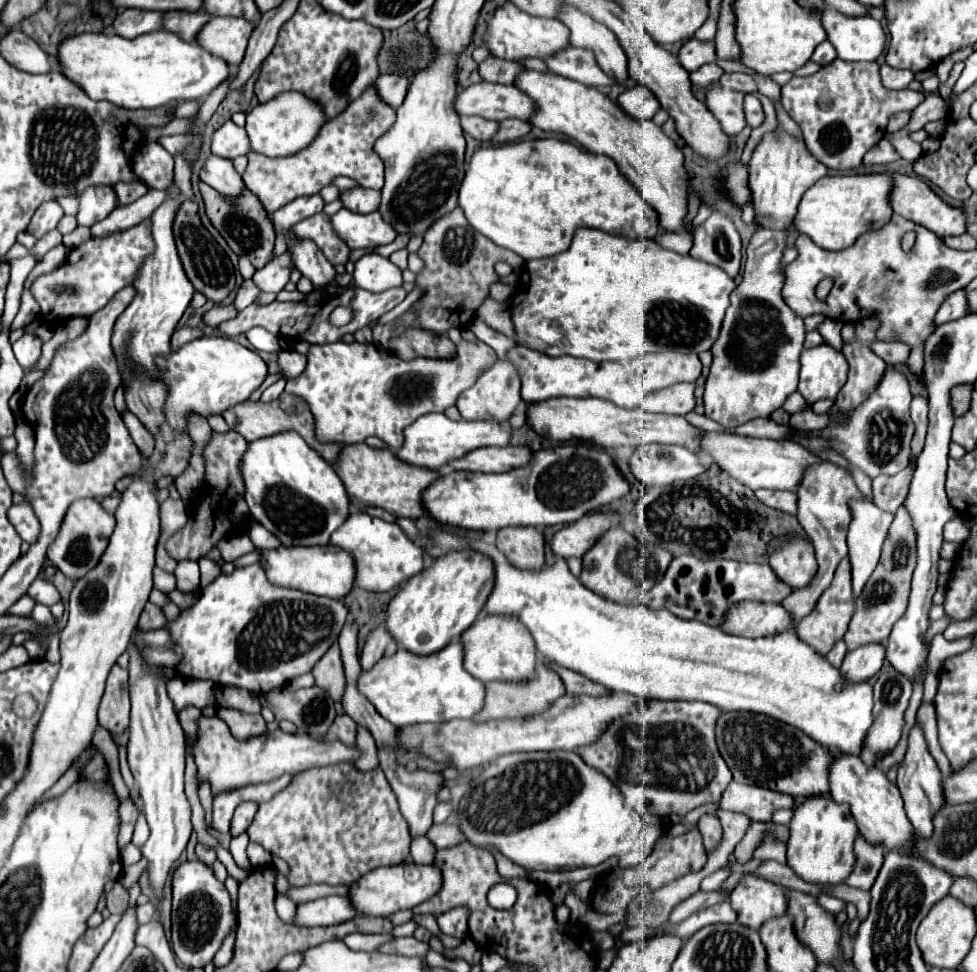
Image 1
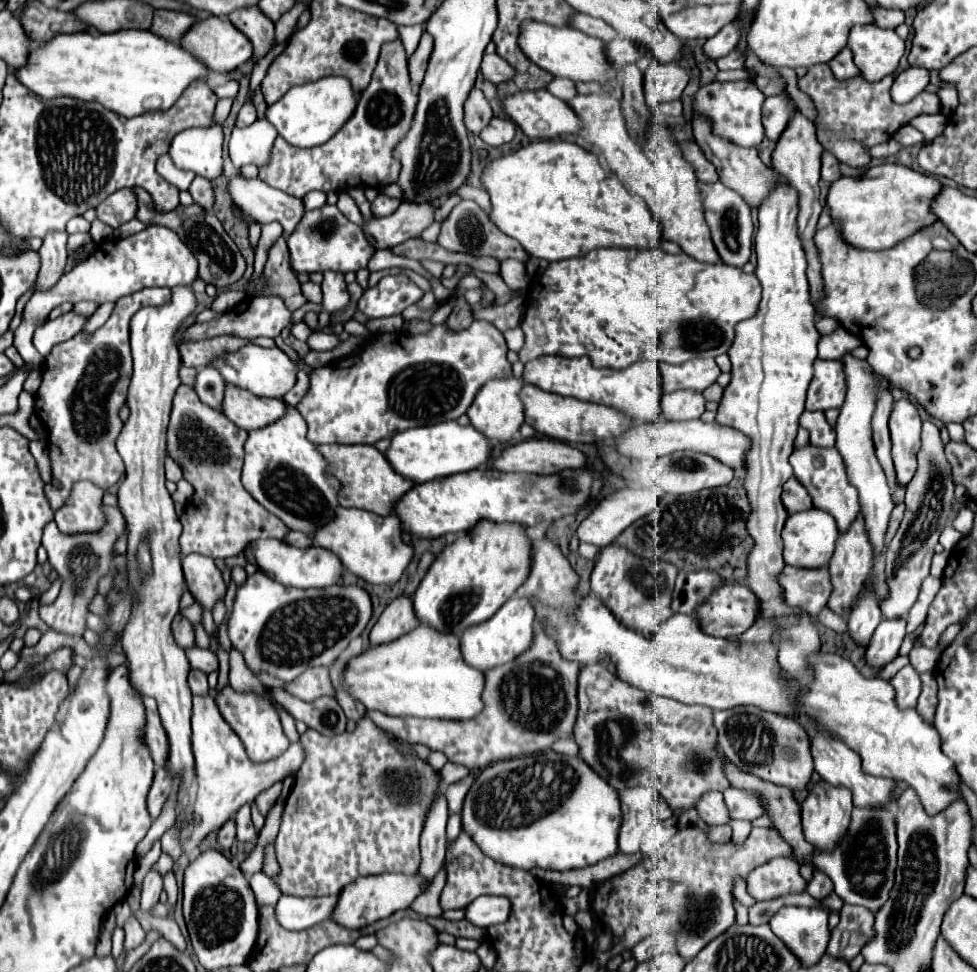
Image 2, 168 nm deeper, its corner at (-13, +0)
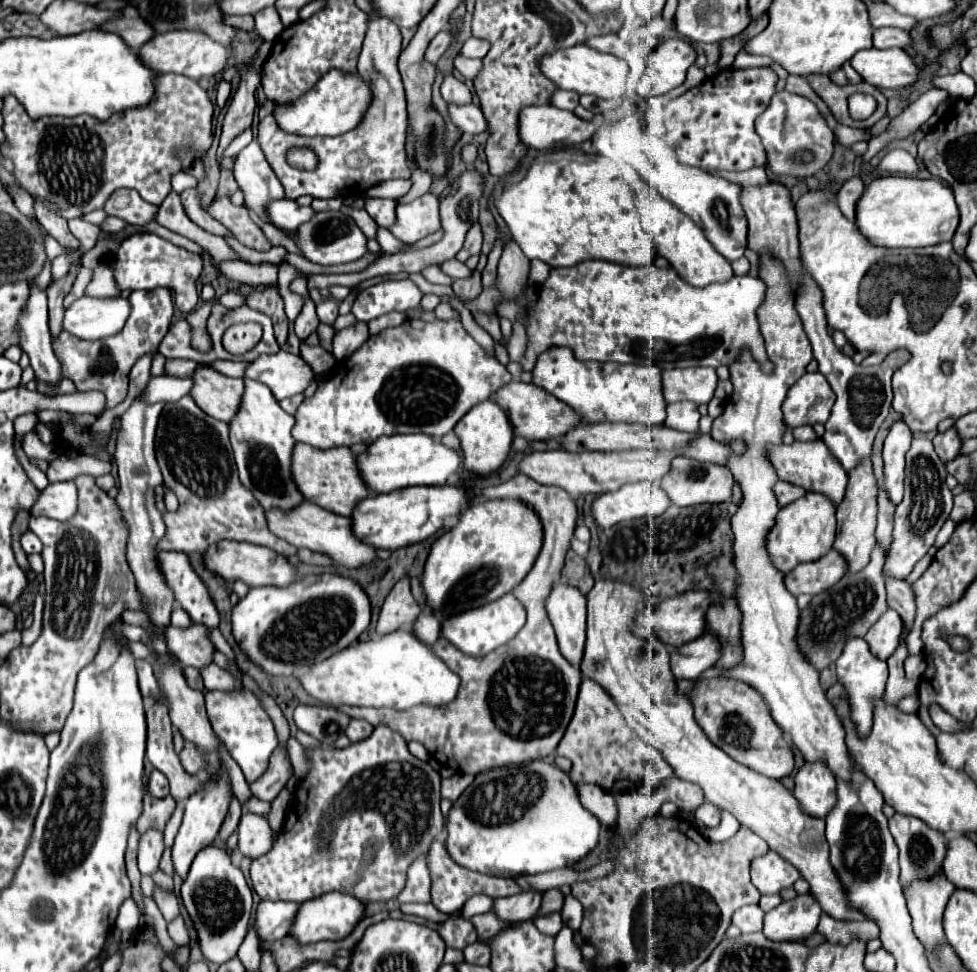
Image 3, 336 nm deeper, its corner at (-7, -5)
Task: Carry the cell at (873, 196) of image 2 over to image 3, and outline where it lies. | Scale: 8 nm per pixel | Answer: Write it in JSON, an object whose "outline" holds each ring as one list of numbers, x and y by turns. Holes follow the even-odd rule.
{"outline":[[882,176,872,180,856,202,856,226,872,246,916,248,952,240,958,226,954,194,940,180]]}

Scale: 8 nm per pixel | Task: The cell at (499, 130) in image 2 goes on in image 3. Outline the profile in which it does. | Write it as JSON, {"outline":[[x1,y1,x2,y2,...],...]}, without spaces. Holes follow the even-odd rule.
{"outline":[[470,104,470,106,448,106,448,112,450,112,452,122,460,130,464,130,468,134,488,132,486,118,484,118,480,106,476,106,476,104]]}

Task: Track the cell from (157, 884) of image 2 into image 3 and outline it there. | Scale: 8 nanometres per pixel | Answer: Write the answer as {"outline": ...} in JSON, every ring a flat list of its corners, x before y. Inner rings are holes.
{"outline":[[148,830,140,838,140,848,138,848,138,868,144,876,152,876,158,870,158,862,164,850,162,842,162,832]]}

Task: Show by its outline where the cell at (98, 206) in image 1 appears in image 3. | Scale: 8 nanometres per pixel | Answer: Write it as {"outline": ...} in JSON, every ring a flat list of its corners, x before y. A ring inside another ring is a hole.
{"outline":[[116,190,104,206,108,216,116,216,128,224,148,224,154,220,158,206,152,206,140,198,134,190]]}

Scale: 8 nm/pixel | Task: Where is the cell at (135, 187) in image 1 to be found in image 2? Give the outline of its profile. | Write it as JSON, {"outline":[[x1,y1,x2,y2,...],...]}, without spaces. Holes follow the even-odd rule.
{"outline":[[136,189,136,195,140,199,140,209,138,209,138,219,146,225,164,225,164,227,170,227,174,229,182,239,184,243,192,249,192,253,196,255,198,259,198,277,204,281,204,283,212,283,216,287,226,287,226,285,232,285,236,283,242,275,244,275,244,269,246,269,246,261,244,257,240,255,238,247,234,245,234,241,228,237,228,233,222,229,222,223,216,219,216,215,212,211,204,211,200,209,200,205,190,205,190,207,182,207,178,205,176,209,168,211,168,213,158,213,154,209,154,201,152,197,148,197,148,193,144,189]]}

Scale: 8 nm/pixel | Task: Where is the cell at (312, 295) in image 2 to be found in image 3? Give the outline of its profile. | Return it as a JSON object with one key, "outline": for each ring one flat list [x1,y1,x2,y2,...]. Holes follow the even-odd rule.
{"outline":[[306,298,302,312,298,314,298,318,294,322,294,332,300,340,306,340,318,328,318,324,320,324,320,320,316,316,316,304,310,298]]}

